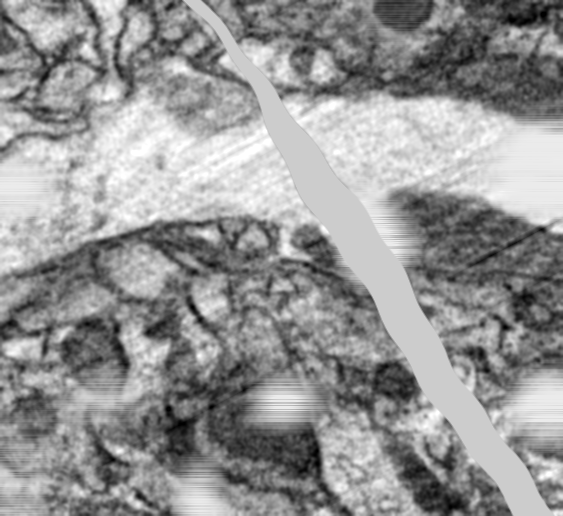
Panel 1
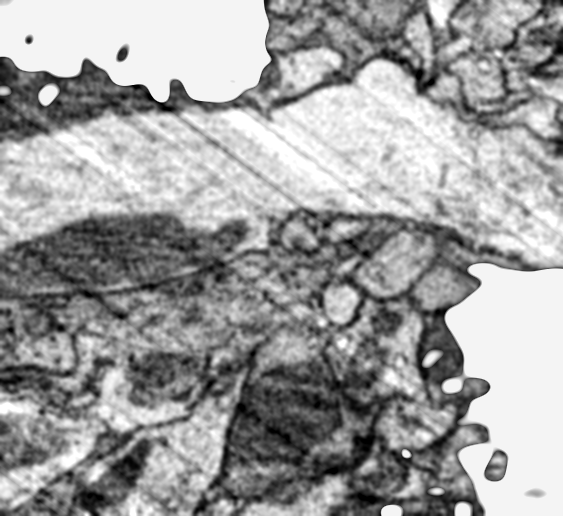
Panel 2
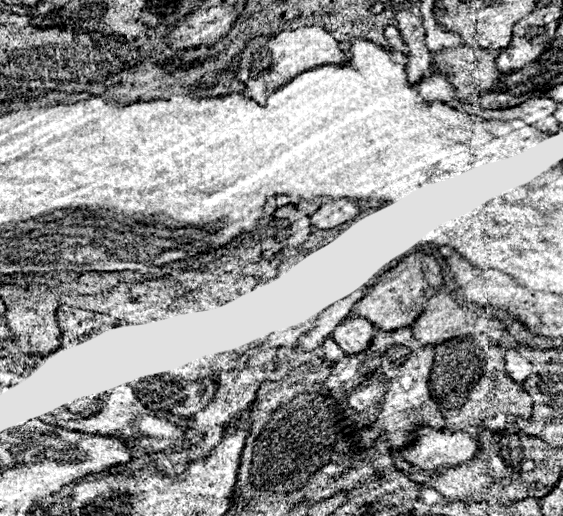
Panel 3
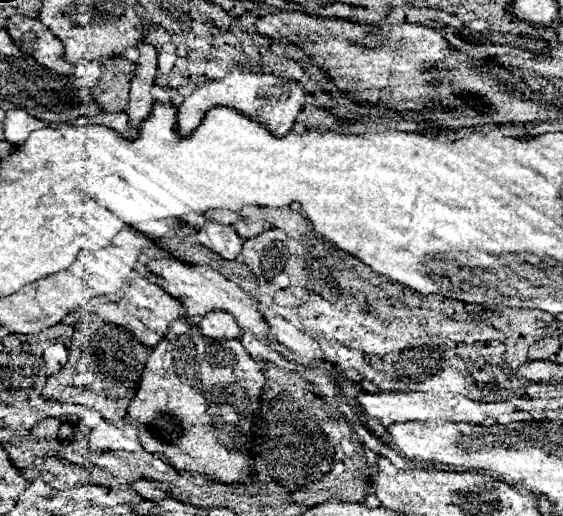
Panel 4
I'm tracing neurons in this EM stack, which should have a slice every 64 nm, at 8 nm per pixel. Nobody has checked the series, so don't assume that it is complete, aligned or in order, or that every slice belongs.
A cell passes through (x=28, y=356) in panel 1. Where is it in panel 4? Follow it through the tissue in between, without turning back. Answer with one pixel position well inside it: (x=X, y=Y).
(x=54, y=357)

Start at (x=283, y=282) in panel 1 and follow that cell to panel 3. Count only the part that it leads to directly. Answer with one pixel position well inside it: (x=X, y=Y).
(x=263, y=269)

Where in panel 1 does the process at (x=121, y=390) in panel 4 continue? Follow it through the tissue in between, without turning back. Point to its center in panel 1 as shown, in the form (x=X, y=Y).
(x=81, y=363)

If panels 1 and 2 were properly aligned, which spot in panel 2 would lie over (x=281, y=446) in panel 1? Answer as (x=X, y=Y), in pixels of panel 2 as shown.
(x=264, y=434)

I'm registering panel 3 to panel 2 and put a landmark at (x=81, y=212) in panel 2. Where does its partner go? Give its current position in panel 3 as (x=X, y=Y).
(x=71, y=192)

